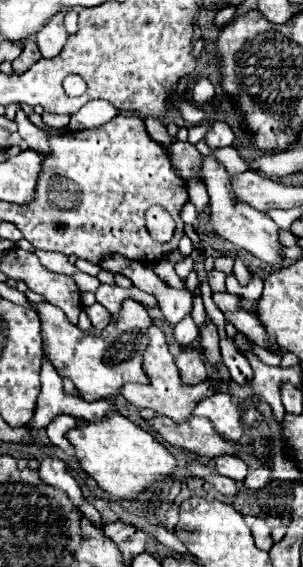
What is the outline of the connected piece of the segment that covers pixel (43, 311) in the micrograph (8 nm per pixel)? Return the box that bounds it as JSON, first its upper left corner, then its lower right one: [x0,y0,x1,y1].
[34,298,152,402]

